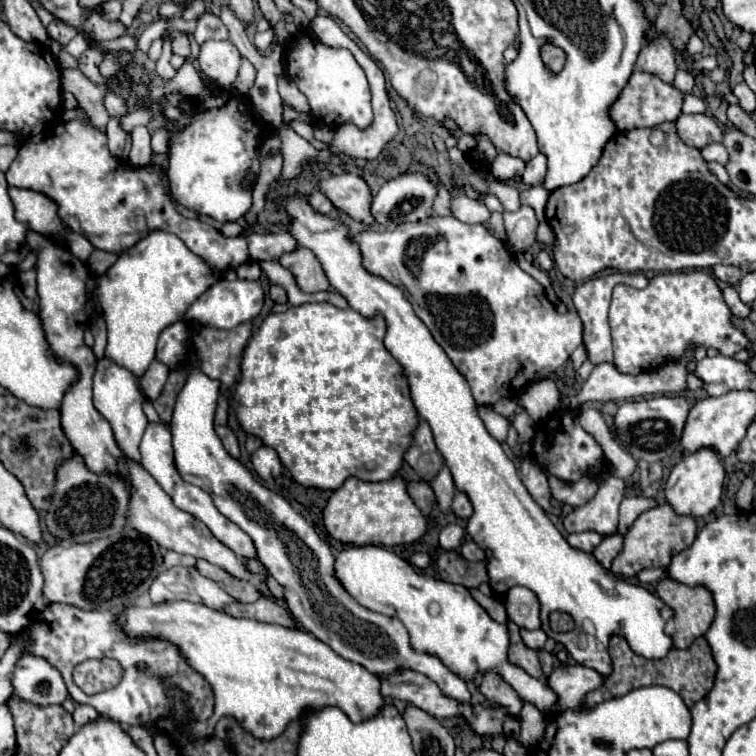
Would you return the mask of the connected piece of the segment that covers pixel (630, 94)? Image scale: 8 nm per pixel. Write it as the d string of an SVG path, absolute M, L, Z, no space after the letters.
M632 72L626 88L620 92L618 100L610 108L610 116L616 122L618 130L632 130L632 128L652 128L662 122L676 122L682 114L684 92L674 88L672 84L664 84L660 78L648 72Z

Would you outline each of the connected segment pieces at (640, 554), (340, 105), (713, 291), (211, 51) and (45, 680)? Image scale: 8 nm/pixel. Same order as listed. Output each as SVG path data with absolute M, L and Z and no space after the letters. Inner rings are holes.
M662 504L656 508L650 508L642 512L634 524L624 534L624 548L612 562L612 572L622 578L634 578L644 568L666 568L670 564L670 558L688 548L694 540L694 518L692 516L676 516L672 512L670 504ZM664 542L664 546L662 546ZM664 556L664 560L662 560Z
M302 32L286 46L286 76L308 98L310 116L316 124L318 120L328 122L328 126L332 128L354 124L360 130L366 130L372 124L374 112L370 86L364 70L354 60L348 48L326 46L318 38L312 38L310 32Z
M704 270L656 274L644 290L618 284L612 294L610 328L614 366L630 376L676 362L690 350L690 346L714 348L722 356L734 356L750 344L744 330L734 326L730 308L726 306L714 276Z
M208 40L200 48L198 62L200 62L200 70L214 84L218 84L222 88L230 88L238 78L242 56L240 56L238 48L228 40L224 40L224 42Z
M24 654L20 658L12 684L12 694L32 704L62 704L64 698L68 698L68 690L60 670L48 664L48 660L32 654Z

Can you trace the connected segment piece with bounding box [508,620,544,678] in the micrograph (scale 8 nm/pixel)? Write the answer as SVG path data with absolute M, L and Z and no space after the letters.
M508 620L508 634L510 634L510 646L508 646L508 660L510 664L526 670L526 674L530 674L532 678L544 678L542 670L540 670L540 662L536 656L536 650L530 650L522 644L518 626Z

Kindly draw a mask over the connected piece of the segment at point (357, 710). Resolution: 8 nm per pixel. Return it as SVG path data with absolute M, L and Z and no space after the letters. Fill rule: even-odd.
M172 602L156 606L130 606L122 616L122 628L130 636L154 636L172 640L180 652L188 658L192 668L200 672L214 688L216 704L214 714L204 720L190 724L190 738L206 738L214 734L214 726L222 716L234 716L248 732L260 740L272 740L284 732L286 724L302 714L302 710L316 710L324 706L338 706L352 722L364 722L378 716L384 710L384 696L380 692L380 678L364 666L344 660L330 646L314 638L306 630L290 630L278 624L264 624L248 618L232 618L226 612L216 612L204 604Z

